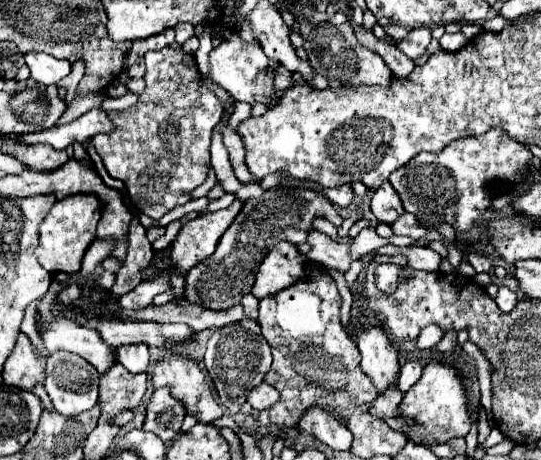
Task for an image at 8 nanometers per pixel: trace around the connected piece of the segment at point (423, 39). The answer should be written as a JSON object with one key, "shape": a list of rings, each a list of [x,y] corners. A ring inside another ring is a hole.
{"shape":[[[418,27],[414,29],[406,39],[402,39],[398,43],[400,51],[404,51],[404,55],[408,55],[410,59],[418,59],[426,53],[426,47],[432,41],[432,29],[428,27]]]}

